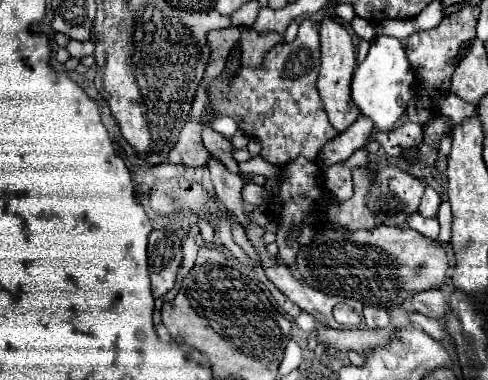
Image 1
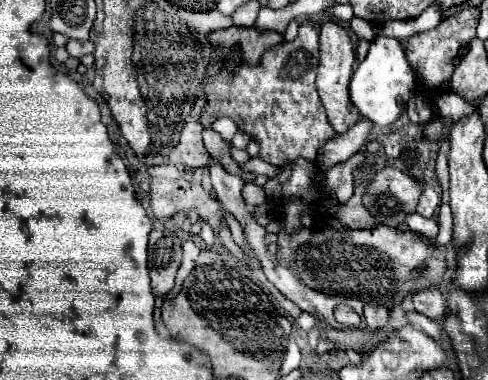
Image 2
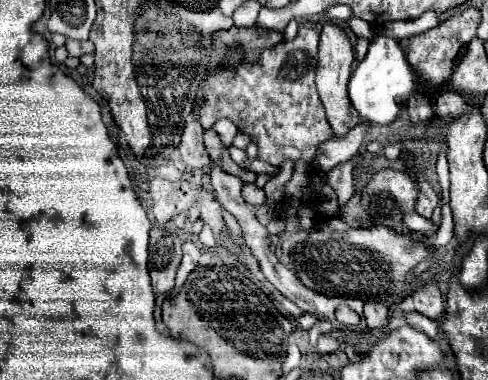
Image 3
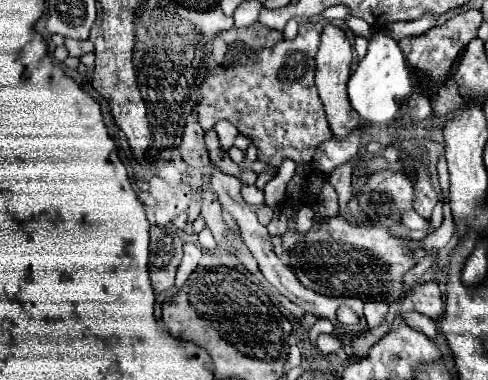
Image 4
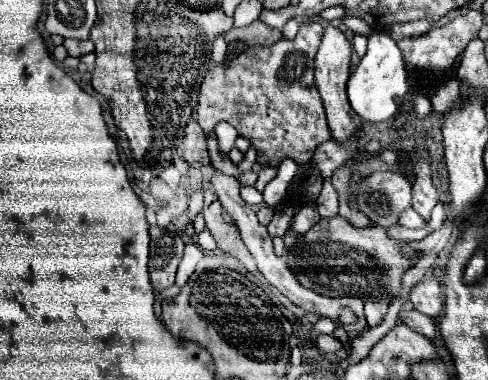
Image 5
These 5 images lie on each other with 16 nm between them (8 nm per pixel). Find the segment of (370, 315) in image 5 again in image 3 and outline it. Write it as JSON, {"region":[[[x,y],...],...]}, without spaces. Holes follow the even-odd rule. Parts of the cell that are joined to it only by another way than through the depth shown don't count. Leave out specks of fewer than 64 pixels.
{"region":[[[368,302],[364,304],[364,318],[368,322],[368,328],[378,328],[386,324],[386,314],[388,314],[388,306],[386,304],[374,304]]]}

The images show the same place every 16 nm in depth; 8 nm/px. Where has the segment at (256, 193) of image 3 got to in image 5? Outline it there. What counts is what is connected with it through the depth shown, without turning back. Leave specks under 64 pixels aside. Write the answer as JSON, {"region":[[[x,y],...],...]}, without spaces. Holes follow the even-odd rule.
{"region":[[[242,186],[240,190],[242,190],[240,196],[246,204],[250,204],[250,206],[260,206],[262,204],[262,194],[254,186]]]}

